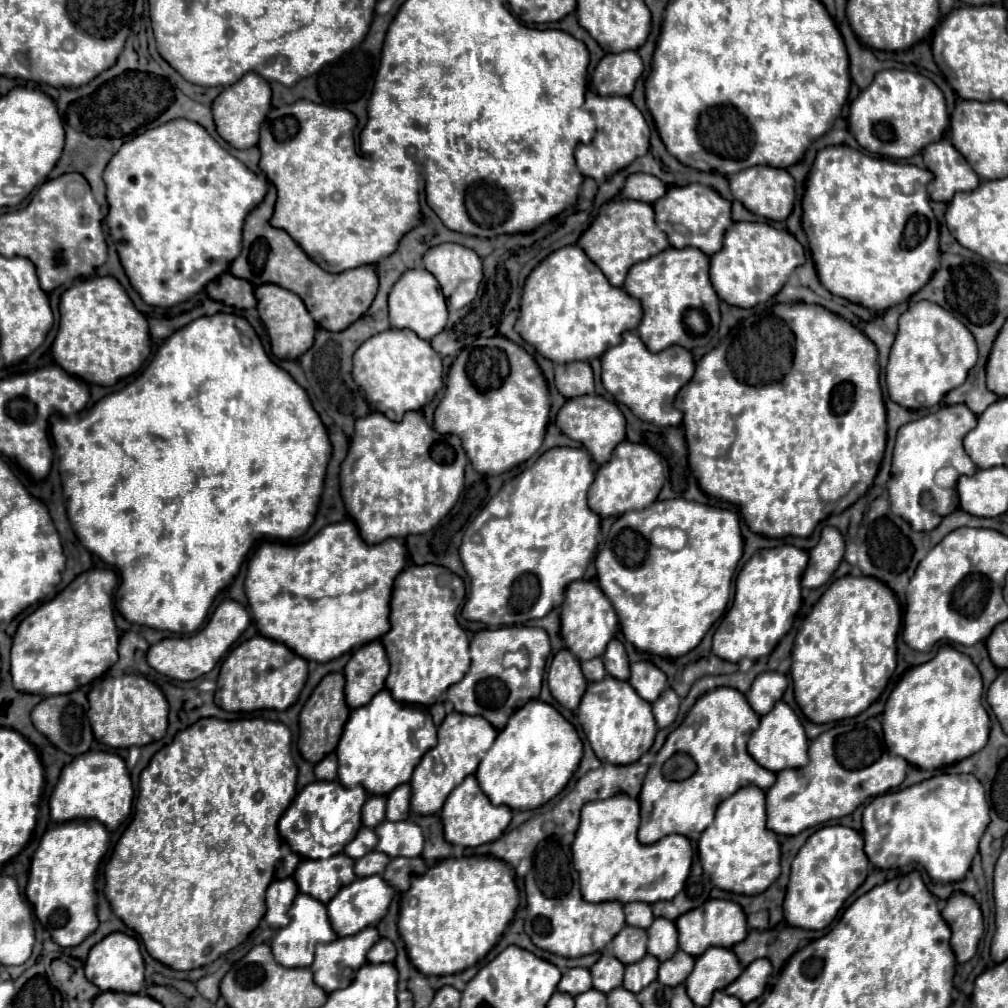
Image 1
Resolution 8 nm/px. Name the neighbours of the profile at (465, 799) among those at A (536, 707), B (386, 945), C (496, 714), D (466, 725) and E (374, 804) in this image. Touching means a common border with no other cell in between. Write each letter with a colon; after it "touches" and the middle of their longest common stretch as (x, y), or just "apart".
A: touches (489, 798)
B: apart
C: apart
D: touches (453, 789)
E: apart

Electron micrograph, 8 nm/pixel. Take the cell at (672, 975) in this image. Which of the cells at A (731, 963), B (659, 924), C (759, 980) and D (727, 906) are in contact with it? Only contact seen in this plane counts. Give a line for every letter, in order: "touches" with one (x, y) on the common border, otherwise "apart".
A: touches (691, 970)
B: touches (670, 956)
C: apart
D: touches (687, 953)

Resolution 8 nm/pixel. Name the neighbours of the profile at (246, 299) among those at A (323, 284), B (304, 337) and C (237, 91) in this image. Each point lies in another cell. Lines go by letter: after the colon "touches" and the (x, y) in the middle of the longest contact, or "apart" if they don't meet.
A: touches (242, 278)
B: touches (255, 297)
C: apart

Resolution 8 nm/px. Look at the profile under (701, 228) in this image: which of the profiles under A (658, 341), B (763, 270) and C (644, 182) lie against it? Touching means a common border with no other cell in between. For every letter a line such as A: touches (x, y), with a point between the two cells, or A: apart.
A: touches (690, 246)
B: touches (722, 240)
C: touches (661, 196)

